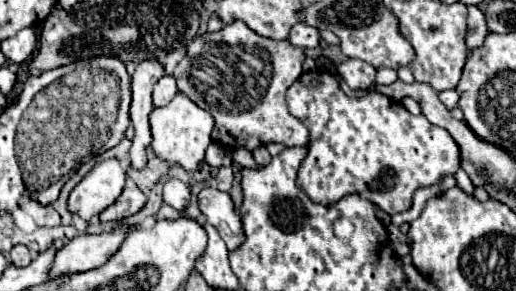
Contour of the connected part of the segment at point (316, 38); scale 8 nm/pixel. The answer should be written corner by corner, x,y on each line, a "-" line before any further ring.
296,23
290,31
290,39
288,39
292,45
296,47
302,47
302,49
308,49
308,47
316,47
320,43
320,31
306,25
306,23

